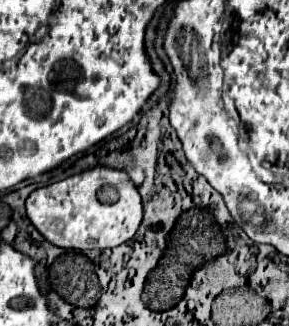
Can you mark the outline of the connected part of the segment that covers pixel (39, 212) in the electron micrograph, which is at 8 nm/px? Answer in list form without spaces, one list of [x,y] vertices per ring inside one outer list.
[[[93,167],[63,181],[35,189],[27,199],[27,217],[53,245],[65,249],[107,249],[127,243],[143,219],[141,195],[125,171]]]

